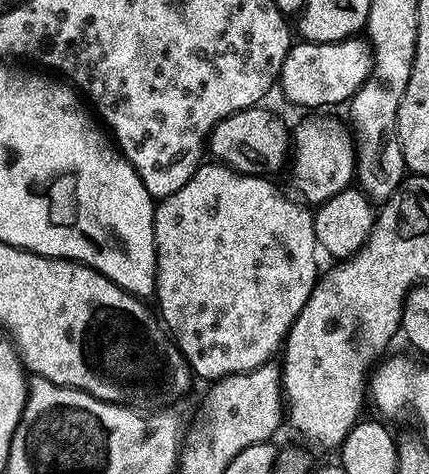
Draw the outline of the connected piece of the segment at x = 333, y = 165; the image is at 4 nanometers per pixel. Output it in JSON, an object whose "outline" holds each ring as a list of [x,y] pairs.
{"outline":[[[313,114],[291,132],[291,168],[293,164],[292,191],[306,205],[316,206],[327,202],[339,190],[354,183],[357,170],[355,144],[350,131],[337,120],[324,120],[321,114]]]}

